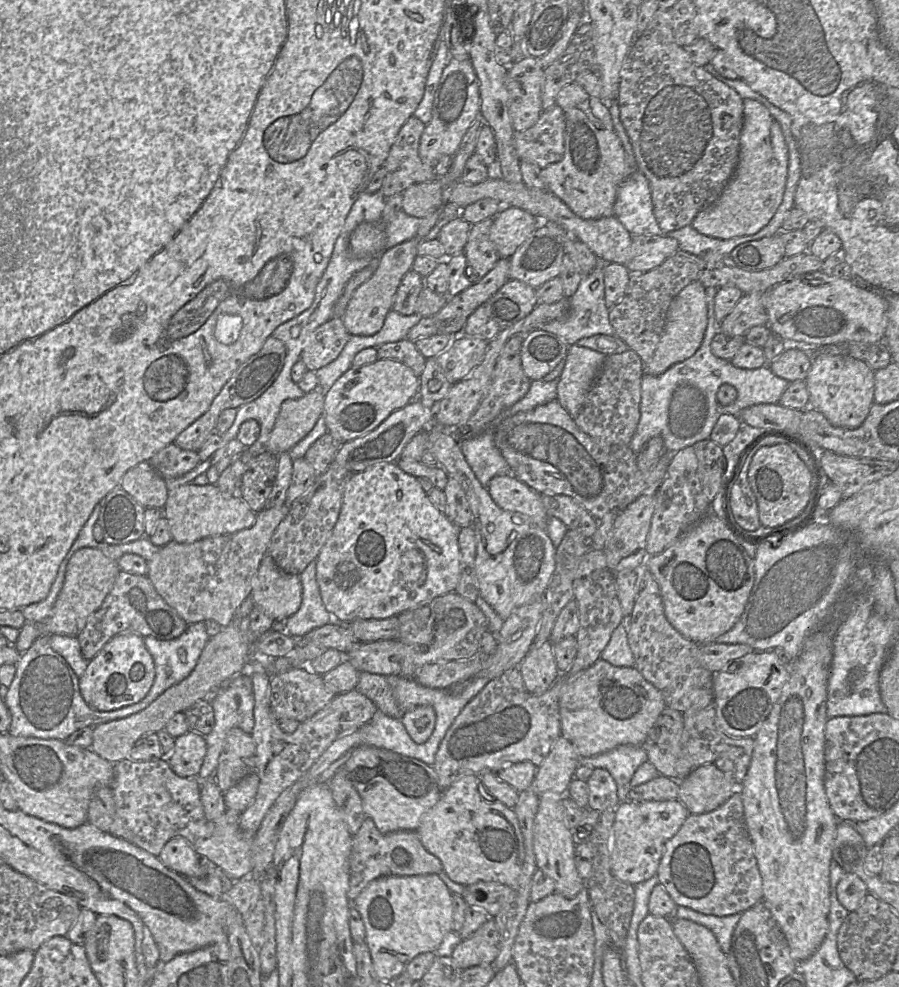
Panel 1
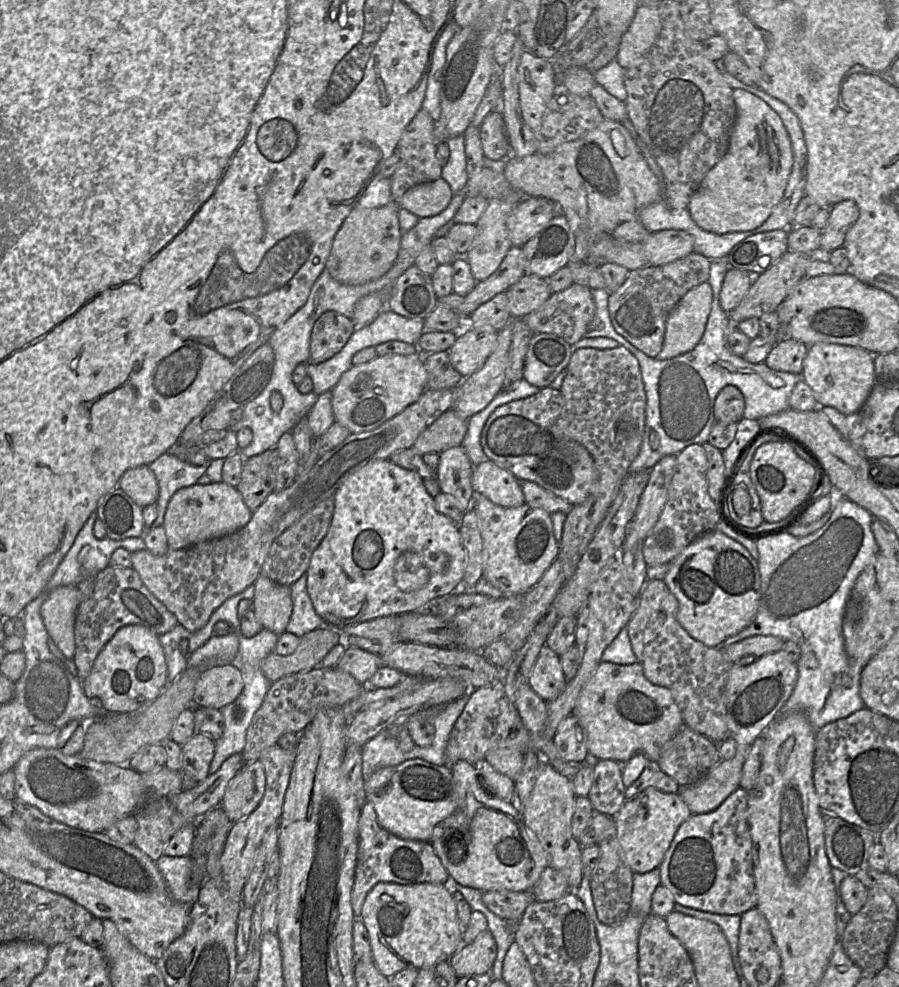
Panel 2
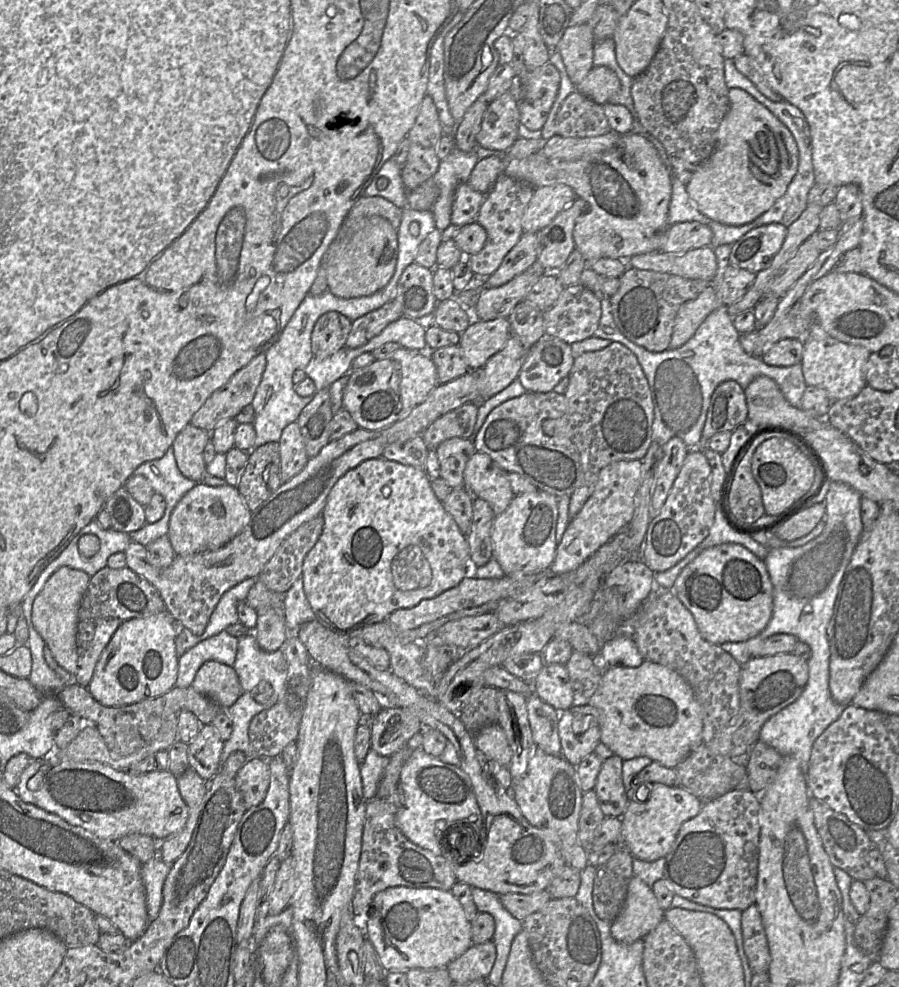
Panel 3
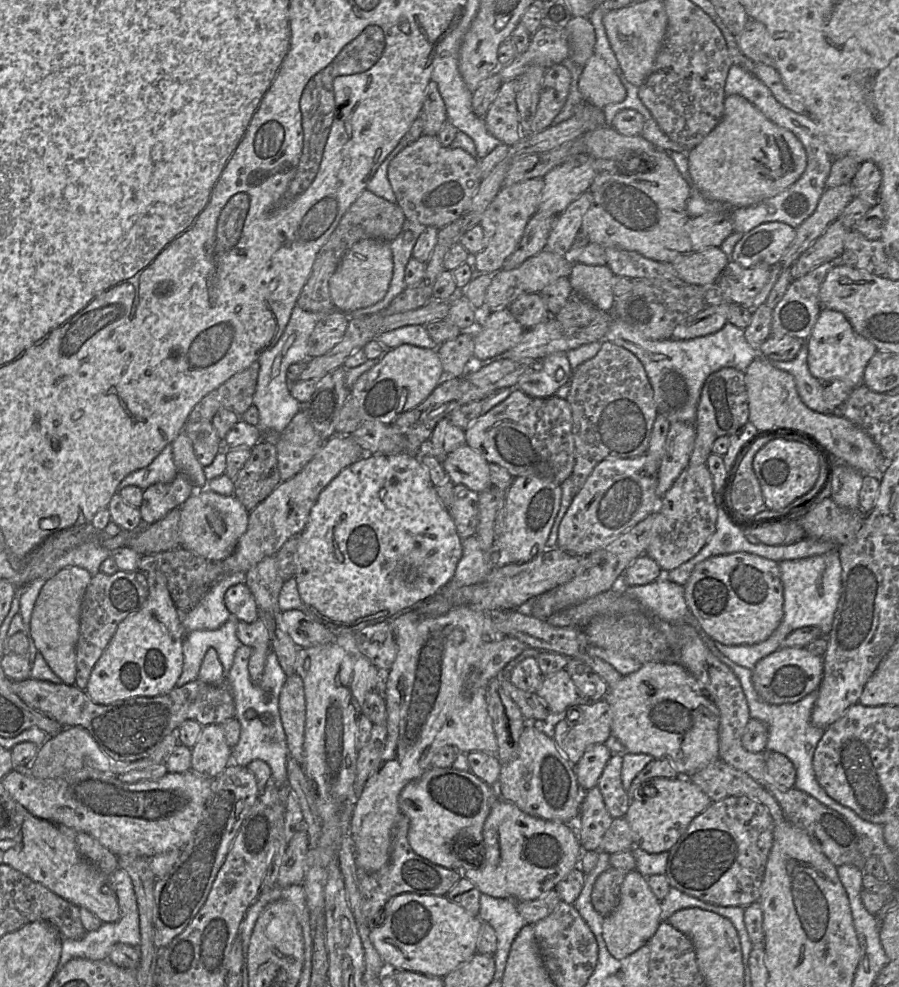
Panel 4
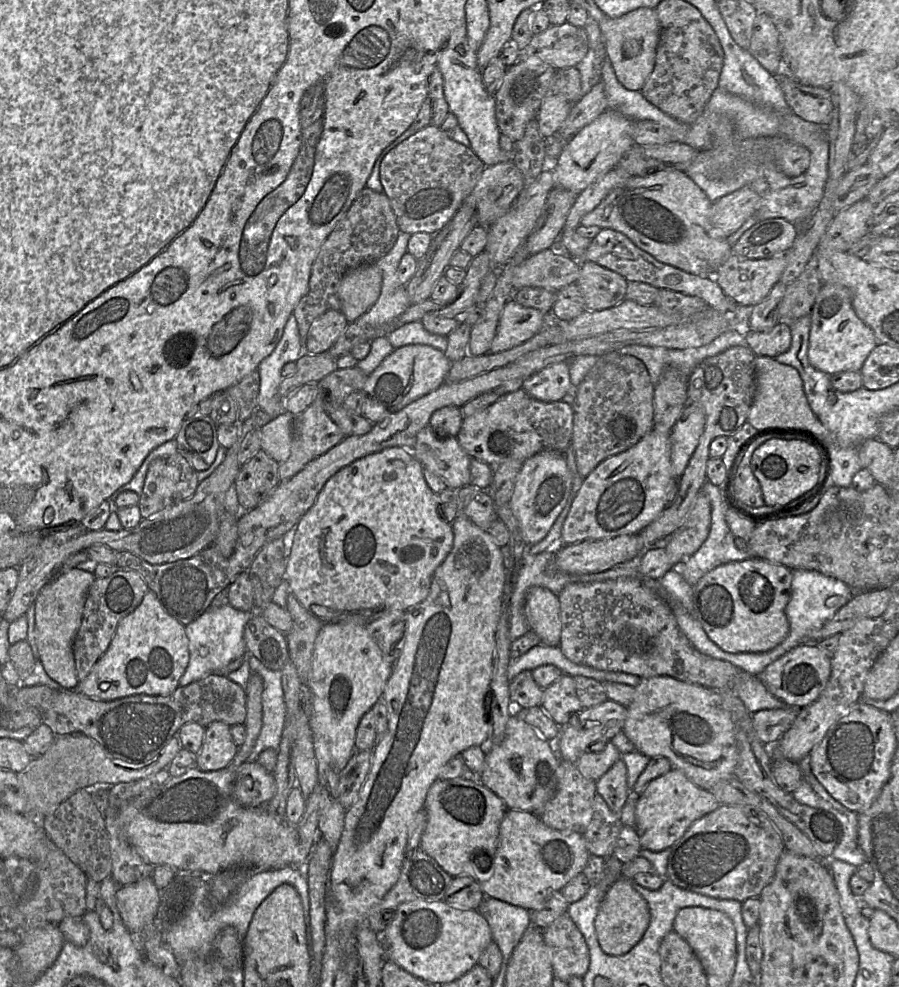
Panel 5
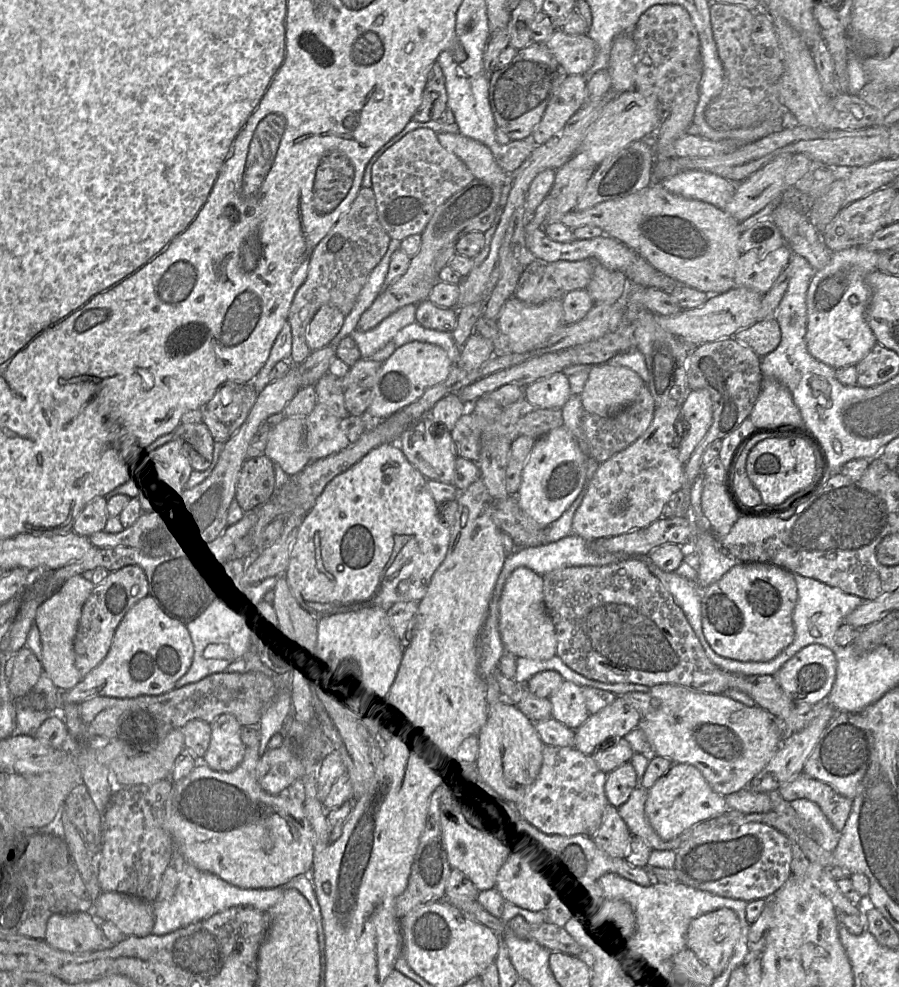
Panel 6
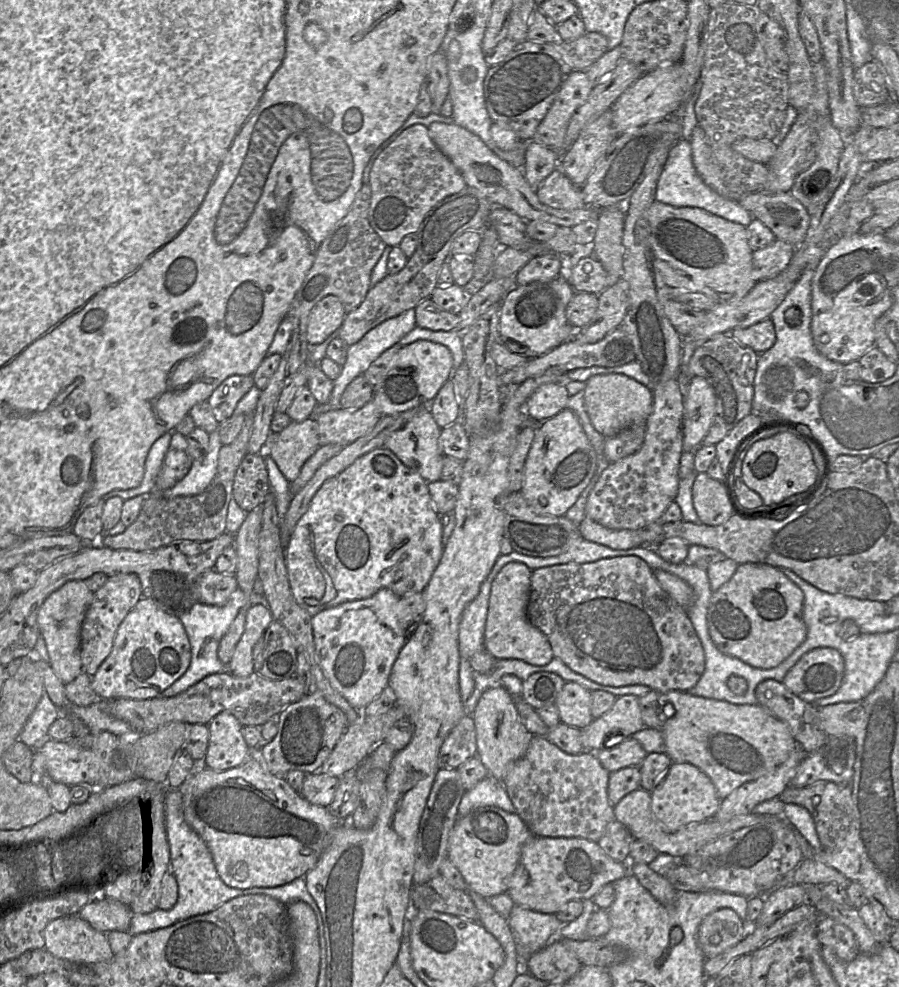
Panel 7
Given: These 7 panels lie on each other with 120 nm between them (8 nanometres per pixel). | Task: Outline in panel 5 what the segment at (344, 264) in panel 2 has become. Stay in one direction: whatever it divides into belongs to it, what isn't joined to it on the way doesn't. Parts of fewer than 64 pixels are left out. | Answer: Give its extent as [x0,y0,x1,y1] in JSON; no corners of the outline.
[338,264,382,323]

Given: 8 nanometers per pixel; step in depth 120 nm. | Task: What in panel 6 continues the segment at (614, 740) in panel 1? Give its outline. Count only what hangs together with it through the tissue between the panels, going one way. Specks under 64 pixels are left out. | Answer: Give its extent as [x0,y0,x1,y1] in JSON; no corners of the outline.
[637,684,784,796]

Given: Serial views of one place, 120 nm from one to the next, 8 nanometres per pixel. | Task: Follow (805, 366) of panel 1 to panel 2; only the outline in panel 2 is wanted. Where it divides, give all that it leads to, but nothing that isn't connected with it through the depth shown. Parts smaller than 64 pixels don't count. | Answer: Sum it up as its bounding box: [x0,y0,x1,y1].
[764,338,808,374]

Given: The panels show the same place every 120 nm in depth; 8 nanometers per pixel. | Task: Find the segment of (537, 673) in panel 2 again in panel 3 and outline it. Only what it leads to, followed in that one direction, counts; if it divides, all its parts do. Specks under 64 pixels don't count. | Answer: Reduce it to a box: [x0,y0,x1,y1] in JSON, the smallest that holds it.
[532,665,577,712]

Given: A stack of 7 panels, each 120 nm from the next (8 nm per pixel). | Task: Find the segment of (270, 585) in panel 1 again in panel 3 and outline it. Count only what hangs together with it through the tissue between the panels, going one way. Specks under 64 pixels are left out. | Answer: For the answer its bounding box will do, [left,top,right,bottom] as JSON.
[254,596,291,652]

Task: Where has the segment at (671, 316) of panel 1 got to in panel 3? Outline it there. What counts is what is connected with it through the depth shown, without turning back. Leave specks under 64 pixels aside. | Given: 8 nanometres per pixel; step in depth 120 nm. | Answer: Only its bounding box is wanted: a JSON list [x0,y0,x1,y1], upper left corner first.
[669,285,719,349]

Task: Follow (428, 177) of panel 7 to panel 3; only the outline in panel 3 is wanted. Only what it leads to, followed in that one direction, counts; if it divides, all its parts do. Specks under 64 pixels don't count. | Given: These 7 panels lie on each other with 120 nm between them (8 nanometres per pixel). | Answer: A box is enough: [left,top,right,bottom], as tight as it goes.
[451,182,486,226]

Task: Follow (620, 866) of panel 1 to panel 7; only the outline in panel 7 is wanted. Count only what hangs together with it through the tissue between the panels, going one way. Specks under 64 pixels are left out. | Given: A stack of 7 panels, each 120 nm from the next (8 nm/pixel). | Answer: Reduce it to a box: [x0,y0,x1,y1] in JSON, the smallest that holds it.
[650,762,721,832]

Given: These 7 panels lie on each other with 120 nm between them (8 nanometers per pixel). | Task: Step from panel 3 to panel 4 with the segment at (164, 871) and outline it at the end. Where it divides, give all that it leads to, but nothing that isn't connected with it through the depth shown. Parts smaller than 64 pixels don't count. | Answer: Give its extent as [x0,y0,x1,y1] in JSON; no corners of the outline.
[58,868,141,970]

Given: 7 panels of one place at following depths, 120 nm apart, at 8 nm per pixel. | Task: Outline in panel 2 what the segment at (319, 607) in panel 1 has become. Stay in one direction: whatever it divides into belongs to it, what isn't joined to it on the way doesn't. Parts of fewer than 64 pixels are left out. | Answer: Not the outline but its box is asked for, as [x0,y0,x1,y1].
[285,572,324,638]

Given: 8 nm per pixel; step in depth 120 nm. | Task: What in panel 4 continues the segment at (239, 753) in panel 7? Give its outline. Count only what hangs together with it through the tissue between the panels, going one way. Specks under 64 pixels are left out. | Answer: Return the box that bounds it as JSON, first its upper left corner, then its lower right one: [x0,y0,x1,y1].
[191,726,232,778]

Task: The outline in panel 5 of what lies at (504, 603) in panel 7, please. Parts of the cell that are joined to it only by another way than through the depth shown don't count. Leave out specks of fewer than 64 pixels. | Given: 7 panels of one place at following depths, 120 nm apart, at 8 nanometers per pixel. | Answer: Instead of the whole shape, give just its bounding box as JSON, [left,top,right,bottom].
[524,587,561,646]

